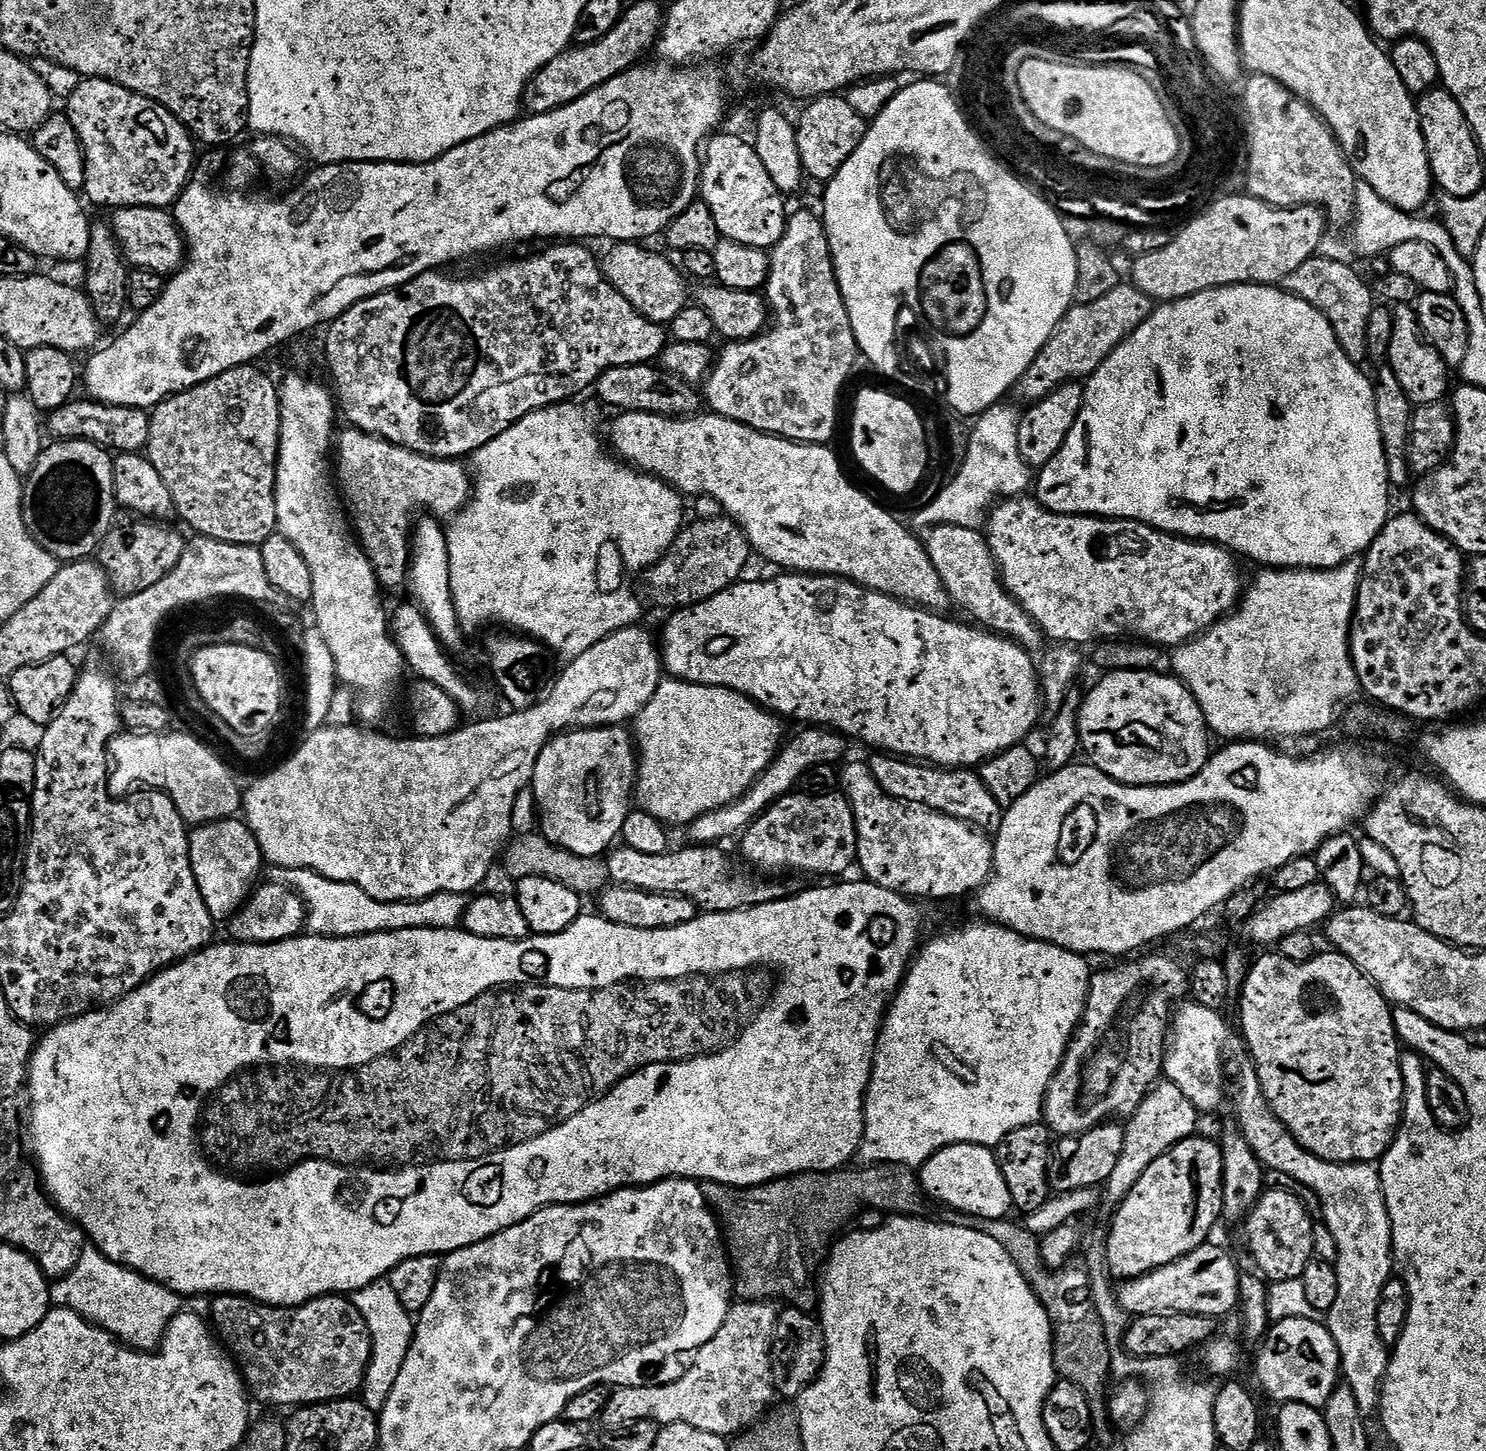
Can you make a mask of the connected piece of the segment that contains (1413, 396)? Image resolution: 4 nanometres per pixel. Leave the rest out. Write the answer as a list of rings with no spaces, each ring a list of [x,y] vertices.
[[[1397,304],[1392,317],[1394,338],[1390,338],[1387,367],[1394,370],[1394,375],[1402,385],[1402,390],[1406,390],[1406,398],[1411,404],[1419,406],[1441,403],[1450,392],[1450,387],[1448,388],[1450,369],[1446,366],[1446,362],[1442,362],[1442,354],[1438,354],[1438,350],[1434,350],[1434,346],[1430,346],[1430,342],[1424,337],[1415,307]]]

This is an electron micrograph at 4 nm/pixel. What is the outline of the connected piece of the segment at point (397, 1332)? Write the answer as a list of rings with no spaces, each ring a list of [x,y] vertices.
[[[387,1279],[376,1280],[370,1286],[351,1293],[350,1299],[358,1314],[366,1318],[372,1339],[372,1357],[368,1359],[368,1369],[364,1375],[362,1402],[378,1414],[386,1406],[386,1398],[390,1398],[394,1382],[398,1382],[402,1362],[406,1362],[406,1354],[412,1345],[414,1316],[406,1310],[406,1306],[402,1306],[402,1302],[398,1302],[398,1294],[394,1294],[394,1286],[390,1286]]]

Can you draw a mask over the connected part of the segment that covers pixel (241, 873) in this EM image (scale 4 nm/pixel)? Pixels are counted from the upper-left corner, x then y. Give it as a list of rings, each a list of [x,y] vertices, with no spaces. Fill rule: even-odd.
[[[243,819],[215,820],[212,824],[193,827],[188,845],[194,878],[198,882],[202,902],[206,902],[206,910],[210,910],[213,921],[231,920],[240,911],[244,901],[252,895],[261,879],[260,867],[266,864],[254,834]]]

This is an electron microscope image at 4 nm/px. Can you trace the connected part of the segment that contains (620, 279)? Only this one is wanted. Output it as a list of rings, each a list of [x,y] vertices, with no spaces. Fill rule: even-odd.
[[[616,242],[605,256],[602,256],[604,278],[612,283],[614,290],[638,310],[650,322],[655,324],[671,325],[673,318],[690,303],[689,285],[684,285],[686,276],[679,267],[676,268],[664,256],[644,248],[640,242]]]

